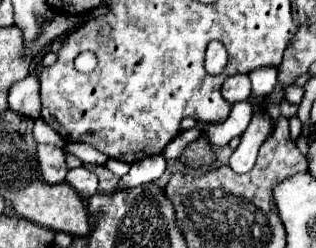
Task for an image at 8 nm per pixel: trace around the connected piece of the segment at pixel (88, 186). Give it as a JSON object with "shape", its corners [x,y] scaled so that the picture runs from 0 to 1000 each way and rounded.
{"shape":[[[241,673],[241,681],[215,690],[209,738],[222,738],[253,778],[259,802],[285,802],[304,778],[310,714],[291,690],[278,690],[272,673]]]}

